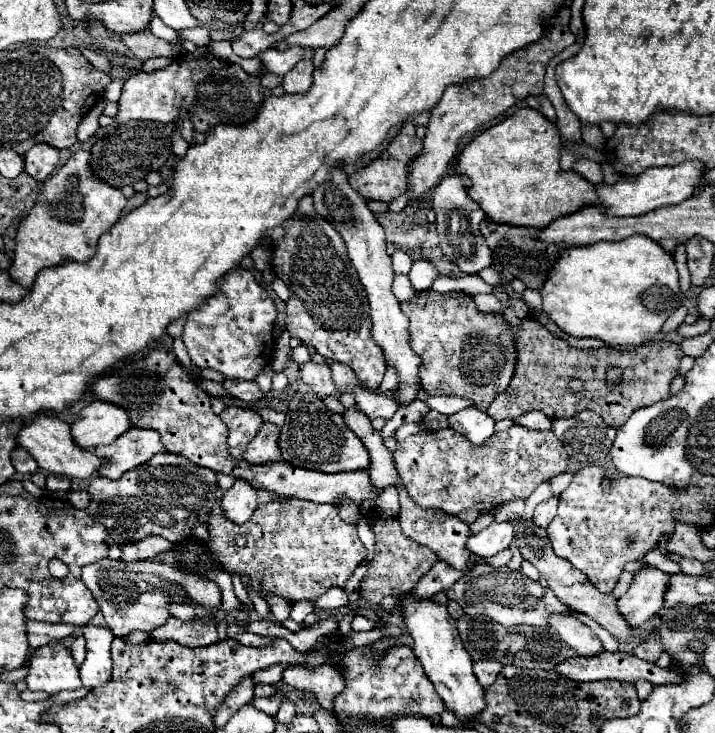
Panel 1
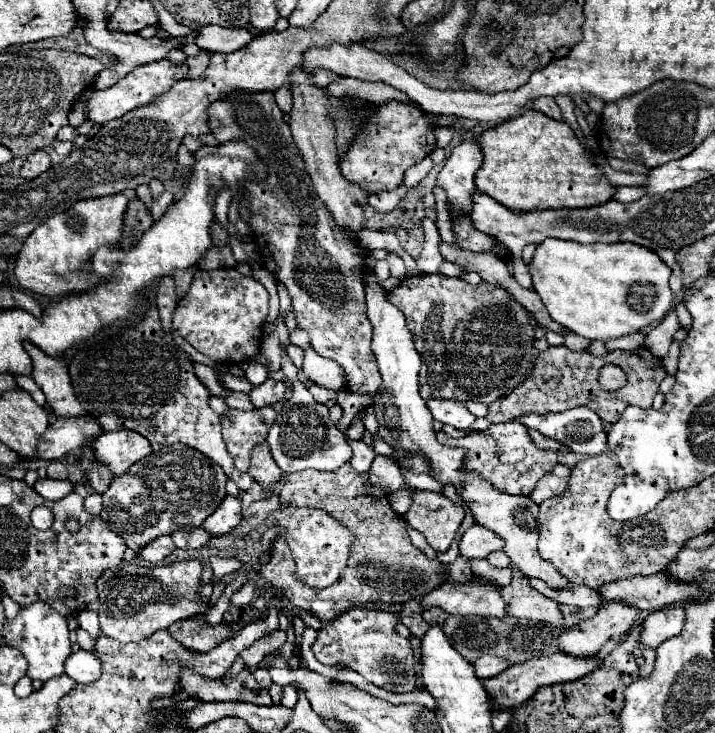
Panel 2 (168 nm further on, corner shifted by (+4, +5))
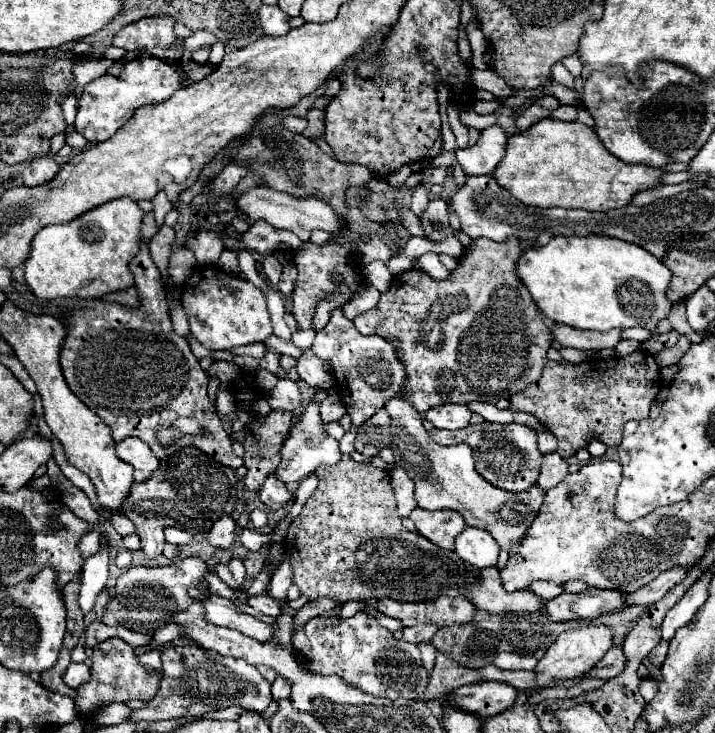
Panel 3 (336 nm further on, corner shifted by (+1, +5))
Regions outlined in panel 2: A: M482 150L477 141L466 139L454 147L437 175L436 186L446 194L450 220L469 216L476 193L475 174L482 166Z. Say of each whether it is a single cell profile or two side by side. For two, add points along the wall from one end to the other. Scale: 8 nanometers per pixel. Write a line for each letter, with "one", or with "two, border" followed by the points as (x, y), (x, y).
A: one

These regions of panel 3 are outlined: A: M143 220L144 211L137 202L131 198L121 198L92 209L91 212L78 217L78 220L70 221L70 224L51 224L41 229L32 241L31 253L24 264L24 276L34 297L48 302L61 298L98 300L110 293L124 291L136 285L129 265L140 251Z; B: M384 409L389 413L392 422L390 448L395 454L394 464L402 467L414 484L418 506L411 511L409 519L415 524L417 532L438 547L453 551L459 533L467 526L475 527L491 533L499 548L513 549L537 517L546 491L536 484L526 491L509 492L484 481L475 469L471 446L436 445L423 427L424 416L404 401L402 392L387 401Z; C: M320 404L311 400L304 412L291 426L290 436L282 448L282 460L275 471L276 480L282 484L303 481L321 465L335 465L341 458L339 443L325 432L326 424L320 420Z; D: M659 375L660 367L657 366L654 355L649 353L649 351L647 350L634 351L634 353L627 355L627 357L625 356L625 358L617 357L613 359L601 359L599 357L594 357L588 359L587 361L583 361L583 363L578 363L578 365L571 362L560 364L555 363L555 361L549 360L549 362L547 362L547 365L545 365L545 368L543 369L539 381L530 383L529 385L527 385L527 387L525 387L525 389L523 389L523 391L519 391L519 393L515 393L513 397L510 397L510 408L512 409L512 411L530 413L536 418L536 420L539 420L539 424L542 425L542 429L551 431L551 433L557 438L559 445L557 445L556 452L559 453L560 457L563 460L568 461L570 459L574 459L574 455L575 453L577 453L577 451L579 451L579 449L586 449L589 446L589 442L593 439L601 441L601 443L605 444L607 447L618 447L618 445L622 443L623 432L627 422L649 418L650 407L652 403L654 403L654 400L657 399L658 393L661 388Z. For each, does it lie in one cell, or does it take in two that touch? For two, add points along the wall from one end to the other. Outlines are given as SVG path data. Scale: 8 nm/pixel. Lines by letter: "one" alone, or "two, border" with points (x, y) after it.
A: one
B: two, border (418, 505), (420, 508), (428, 510), (444, 508), (453, 510), (459, 514), (467, 525)
C: one
D: one

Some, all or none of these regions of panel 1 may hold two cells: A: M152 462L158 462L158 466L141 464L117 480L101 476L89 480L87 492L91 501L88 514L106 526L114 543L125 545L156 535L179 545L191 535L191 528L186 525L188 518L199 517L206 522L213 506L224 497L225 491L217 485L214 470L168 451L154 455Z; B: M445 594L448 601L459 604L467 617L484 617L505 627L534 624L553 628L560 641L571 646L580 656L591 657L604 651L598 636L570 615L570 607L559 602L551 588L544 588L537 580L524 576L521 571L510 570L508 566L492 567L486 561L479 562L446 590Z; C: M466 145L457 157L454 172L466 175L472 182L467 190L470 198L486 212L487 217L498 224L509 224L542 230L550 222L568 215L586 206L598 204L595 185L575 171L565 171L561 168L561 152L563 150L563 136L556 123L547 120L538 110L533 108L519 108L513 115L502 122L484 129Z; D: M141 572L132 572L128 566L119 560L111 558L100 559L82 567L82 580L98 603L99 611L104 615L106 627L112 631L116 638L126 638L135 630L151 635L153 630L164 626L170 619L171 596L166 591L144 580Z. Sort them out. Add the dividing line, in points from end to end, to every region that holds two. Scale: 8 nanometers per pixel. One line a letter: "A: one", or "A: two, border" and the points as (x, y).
A: one
B: two, border (569, 614), (553, 614), (547, 620), (546, 625)
C: one
D: one

